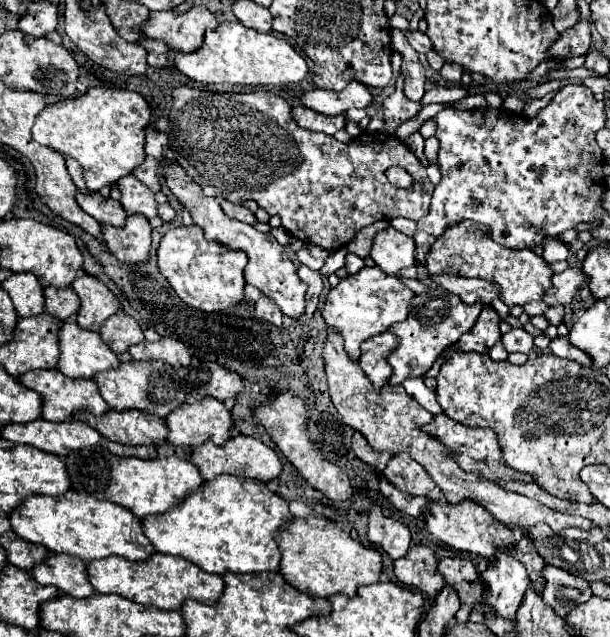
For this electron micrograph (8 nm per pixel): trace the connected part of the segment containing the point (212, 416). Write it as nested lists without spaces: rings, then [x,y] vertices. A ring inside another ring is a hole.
[[[202,398],[196,402],[184,402],[166,416],[170,444],[200,446],[206,440],[224,444],[230,438],[232,418],[222,402],[214,398]]]

